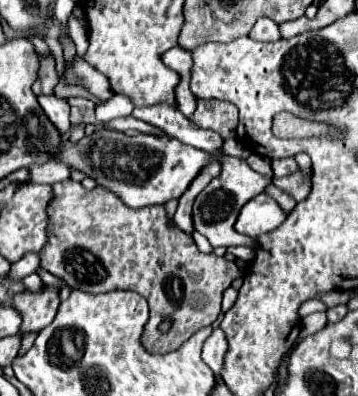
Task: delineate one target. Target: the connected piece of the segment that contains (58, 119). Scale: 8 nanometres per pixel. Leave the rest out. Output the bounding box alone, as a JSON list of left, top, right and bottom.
[37,94,69,132]

